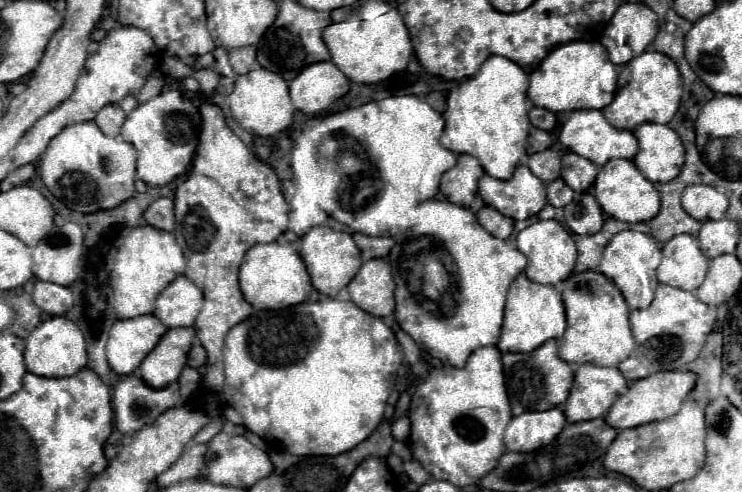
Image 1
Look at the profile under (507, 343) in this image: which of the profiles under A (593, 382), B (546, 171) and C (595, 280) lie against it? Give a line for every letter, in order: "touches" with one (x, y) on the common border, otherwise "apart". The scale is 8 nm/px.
A: apart
B: apart
C: touches (565, 313)

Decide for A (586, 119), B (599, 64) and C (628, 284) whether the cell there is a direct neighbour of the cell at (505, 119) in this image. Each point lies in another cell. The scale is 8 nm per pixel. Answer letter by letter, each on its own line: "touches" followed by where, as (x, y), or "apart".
A: apart
B: touches (526, 90)
C: apart

